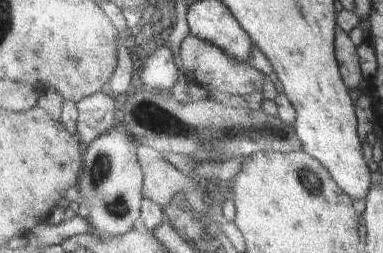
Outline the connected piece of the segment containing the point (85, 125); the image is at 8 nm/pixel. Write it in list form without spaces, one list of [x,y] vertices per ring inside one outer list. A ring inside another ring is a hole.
[[[102,91],[77,103],[79,109],[78,137],[84,147],[117,125],[120,100]]]

